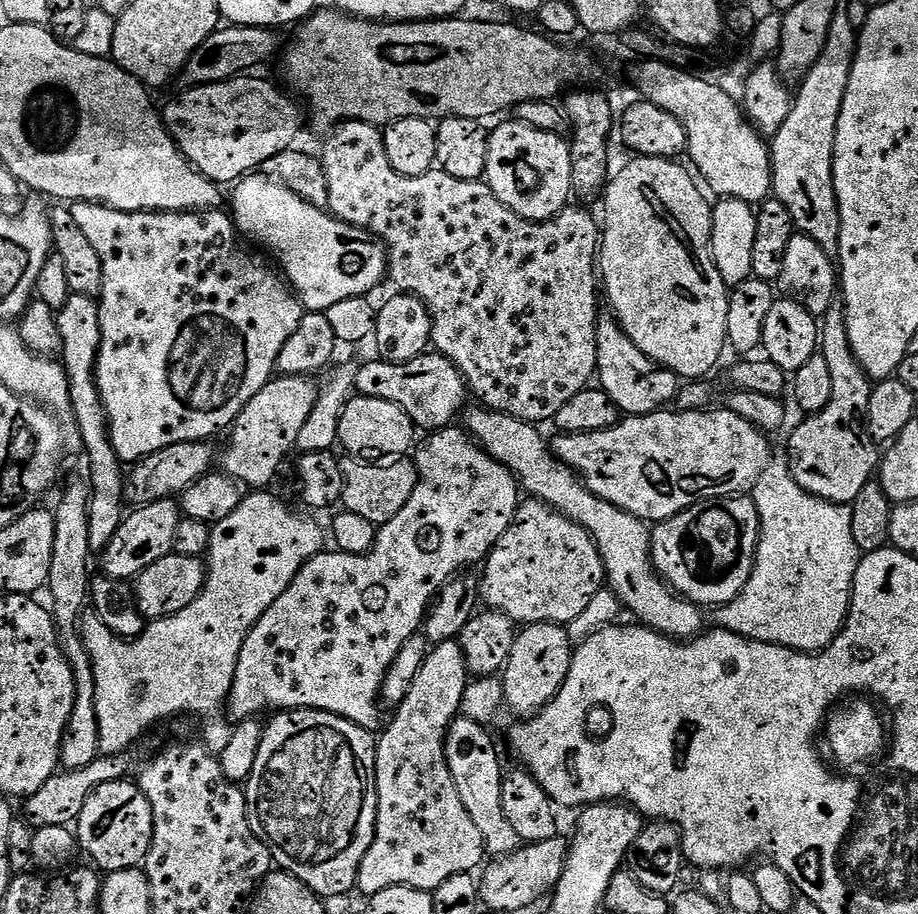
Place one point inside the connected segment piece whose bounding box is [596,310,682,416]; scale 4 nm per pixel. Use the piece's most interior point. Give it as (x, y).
(638, 386)

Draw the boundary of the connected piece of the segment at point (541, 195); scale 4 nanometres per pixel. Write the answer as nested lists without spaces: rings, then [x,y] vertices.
[[[509,118],[505,124],[489,131],[484,174],[496,197],[524,220],[553,220],[562,209],[569,207],[571,150],[563,135],[555,136]]]

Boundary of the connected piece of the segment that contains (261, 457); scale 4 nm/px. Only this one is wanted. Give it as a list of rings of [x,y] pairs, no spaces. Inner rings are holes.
[[[277,375],[268,381],[242,411],[230,429],[232,437],[228,449],[222,452],[222,471],[224,475],[240,481],[241,485],[252,490],[264,490],[280,472],[284,459],[294,452],[298,434],[310,418],[318,395],[315,379],[306,376]]]

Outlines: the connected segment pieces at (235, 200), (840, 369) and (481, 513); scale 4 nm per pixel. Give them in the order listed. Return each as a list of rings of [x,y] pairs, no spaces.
[[[249,174],[231,192],[230,215],[241,237],[248,239],[249,236],[254,243],[265,248],[263,251],[278,265],[285,281],[308,312],[327,313],[328,308],[335,306],[337,302],[355,296],[368,296],[380,283],[385,283],[388,275],[388,249],[383,240],[342,222],[323,208],[310,206],[310,202],[298,198],[298,194],[294,194],[271,176]]]
[[[832,303],[830,310],[819,321],[819,326],[818,354],[826,358],[834,390],[830,390],[830,402],[826,402],[821,412],[811,413],[793,430],[786,449],[788,467],[792,469],[792,477],[798,486],[802,486],[802,490],[811,496],[835,504],[851,505],[862,488],[877,475],[882,459],[878,446],[868,432],[868,407],[873,381],[869,380],[850,350],[843,303]]]
[[[449,426],[433,431],[429,435],[432,437],[424,445],[421,443],[415,449],[414,463],[420,475],[418,486],[414,486],[414,494],[410,498],[410,502],[406,502],[406,506],[402,506],[402,510],[398,510],[398,514],[393,520],[379,525],[374,546],[367,554],[346,554],[339,550],[320,551],[314,558],[305,562],[302,570],[294,578],[294,582],[290,582],[290,586],[286,586],[282,598],[278,598],[278,602],[274,602],[274,606],[270,606],[270,610],[266,610],[266,614],[262,614],[262,618],[258,618],[258,622],[250,630],[250,634],[242,646],[242,654],[238,658],[238,670],[234,674],[232,683],[232,692],[228,695],[227,711],[232,711],[236,715],[237,721],[259,717],[261,715],[259,712],[269,711],[268,713],[271,713],[273,710],[317,708],[323,712],[346,718],[360,728],[376,730],[381,727],[380,703],[384,691],[384,679],[394,658],[398,658],[398,650],[402,650],[406,638],[417,635],[421,631],[424,617],[430,605],[437,599],[440,589],[457,574],[468,570],[471,564],[479,565],[487,560],[492,547],[500,541],[502,534],[506,534],[506,530],[514,522],[516,511],[520,509],[522,503],[522,489],[509,468],[499,464],[490,454],[486,454],[463,427],[456,427]]]

